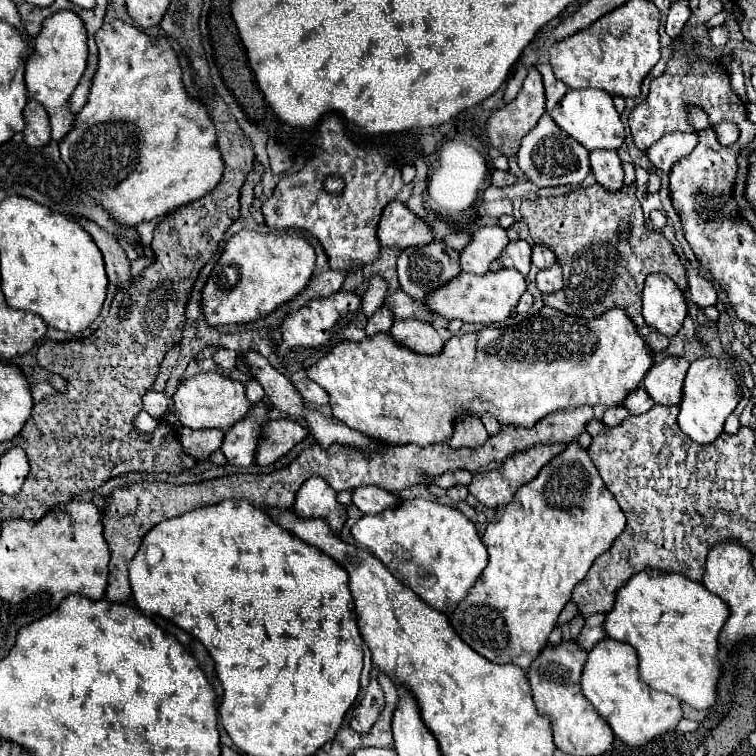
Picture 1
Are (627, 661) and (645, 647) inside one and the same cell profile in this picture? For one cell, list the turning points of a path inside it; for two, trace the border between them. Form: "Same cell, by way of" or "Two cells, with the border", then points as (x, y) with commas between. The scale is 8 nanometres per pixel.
Two cells, with the border (606, 637), (611, 640), (631, 644), (637, 653), (639, 678), (645, 684), (648, 684), (652, 691), (666, 692), (668, 695), (678, 698), (682, 703)

